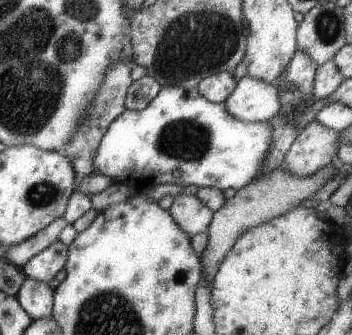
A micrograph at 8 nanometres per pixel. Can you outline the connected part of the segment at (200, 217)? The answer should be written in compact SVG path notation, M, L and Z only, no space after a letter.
M178 193L168 208L173 221L189 236L206 229L213 212L193 194Z

